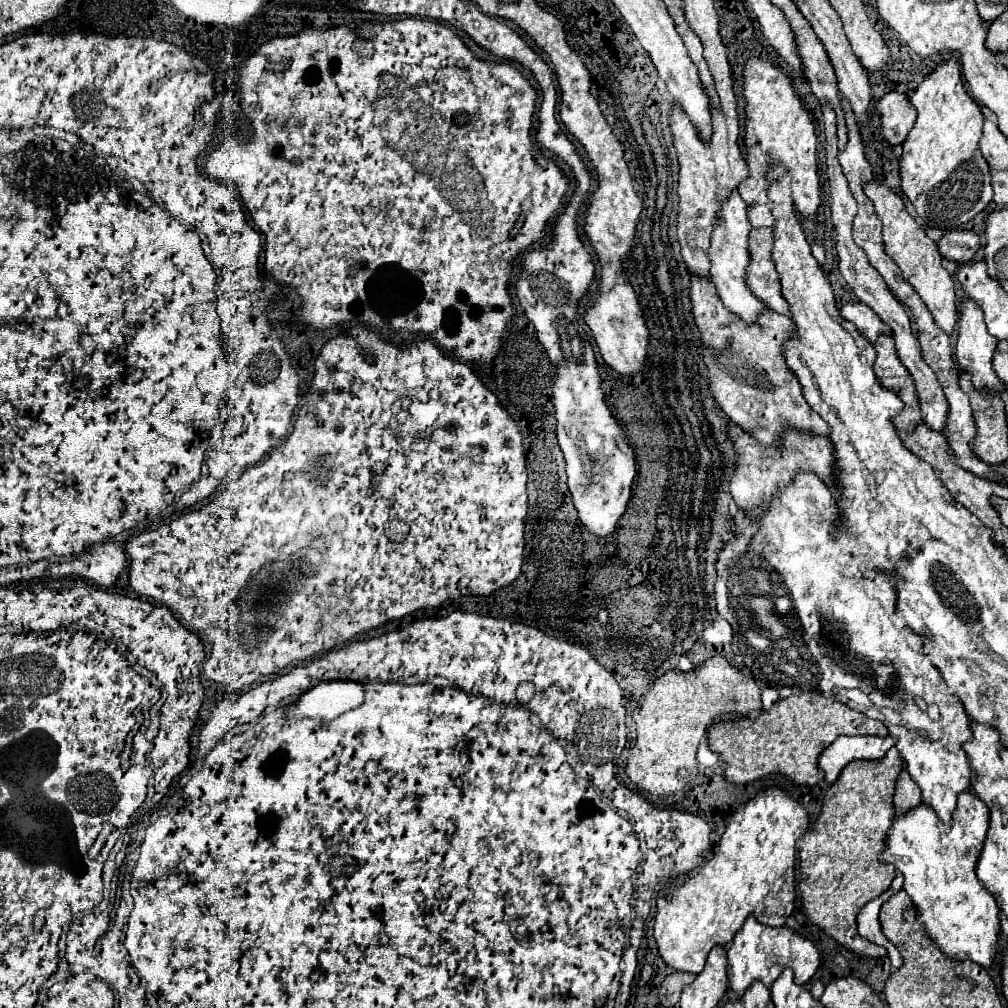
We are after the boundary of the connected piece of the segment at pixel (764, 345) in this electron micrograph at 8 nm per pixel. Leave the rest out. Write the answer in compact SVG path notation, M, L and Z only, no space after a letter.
M692 270L688 296L694 324L702 334L700 340L704 350L700 356L708 370L708 388L724 414L732 422L740 422L740 426L752 426L756 438L768 448L776 448L776 426L780 426L782 420L796 422L796 426L808 426L808 430L828 436L828 426L824 426L824 420L804 402L796 376L780 358L780 346L784 344L784 338L792 334L790 318L766 310L754 324L746 324L716 298L716 290L712 290L710 282Z

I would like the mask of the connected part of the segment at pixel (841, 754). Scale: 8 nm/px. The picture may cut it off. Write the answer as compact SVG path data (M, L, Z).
M840 736L836 738L836 742L832 742L830 746L826 746L822 750L822 754L818 756L818 768L822 768L824 772L828 772L828 780L830 780L830 770L838 770L844 766L844 762L852 762L852 760L882 760L884 754L896 744L896 738L886 736Z

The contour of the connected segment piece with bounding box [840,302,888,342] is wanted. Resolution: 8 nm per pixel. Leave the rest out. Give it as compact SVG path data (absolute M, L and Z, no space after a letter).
M848 302L840 308L840 316L854 324L856 330L866 336L870 342L874 342L880 334L888 334L888 326L884 326L884 322L880 322L880 318L876 318L876 314L872 314L872 310L868 310L868 306L864 306L862 302Z

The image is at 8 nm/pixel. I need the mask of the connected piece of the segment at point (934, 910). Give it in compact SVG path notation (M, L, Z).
M972 792L958 794L958 806L952 812L950 822L938 820L934 810L926 804L918 804L914 810L906 814L894 814L892 826L886 832L886 848L880 854L880 862L894 864L896 870L904 874L904 890L912 898L918 918L924 922L928 934L940 946L944 954L954 960L970 958L972 962L988 968L996 954L996 940L998 940L998 904L990 892L984 890L984 884L978 880L974 868L980 856L980 846L988 832L988 806L976 798Z

